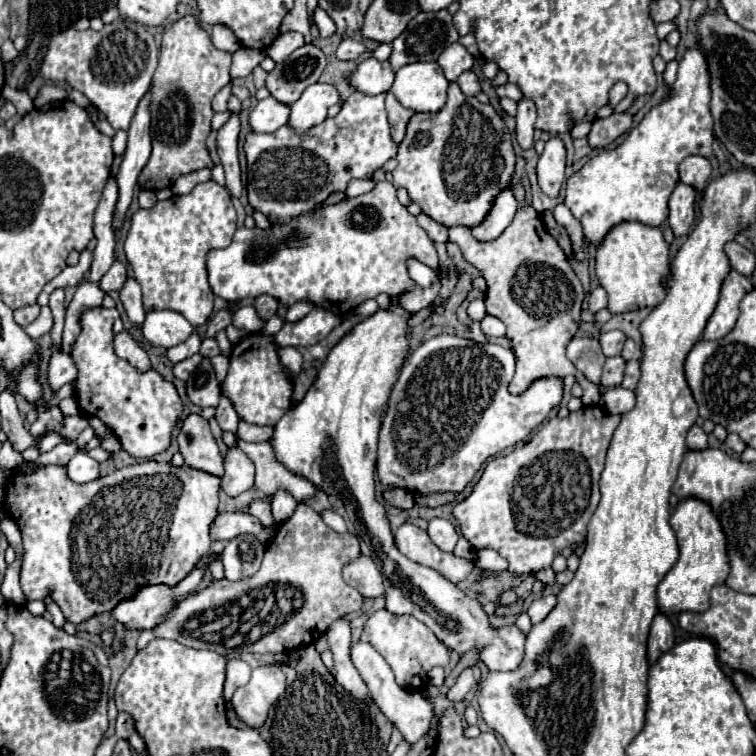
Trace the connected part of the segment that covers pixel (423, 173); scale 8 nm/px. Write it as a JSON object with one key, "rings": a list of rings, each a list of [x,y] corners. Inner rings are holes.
{"rings":[[[455,82],[449,84],[445,108],[411,116],[395,158],[399,164],[393,170],[393,186],[405,188],[411,202],[447,228],[481,224],[497,194],[511,186],[517,164],[511,132],[503,118],[491,104],[467,98]]]}

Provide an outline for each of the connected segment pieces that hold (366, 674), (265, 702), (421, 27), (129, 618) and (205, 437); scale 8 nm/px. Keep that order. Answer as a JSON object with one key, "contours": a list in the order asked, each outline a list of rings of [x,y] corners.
{"contours":[[[[358,641],[350,650],[350,656],[353,658],[355,668],[359,670],[361,678],[365,680],[375,704],[381,708],[381,712],[399,728],[399,732],[403,734],[403,738],[411,744],[415,744],[421,736],[427,734],[429,726],[431,726],[431,718],[433,718],[433,708],[427,702],[427,698],[423,698],[423,694],[419,690],[405,690],[399,688],[397,682],[393,680],[393,672],[389,672],[389,664],[385,664],[385,660],[381,660],[381,656],[377,654],[377,650],[368,643]]],[[[277,664],[259,666],[253,670],[251,680],[237,688],[231,704],[237,718],[249,728],[261,728],[273,704],[287,690],[287,678]]],[[[439,10],[439,12],[419,12],[405,28],[405,32],[401,32],[399,38],[395,38],[391,42],[391,56],[389,56],[389,64],[393,70],[399,70],[405,64],[411,62],[419,62],[419,60],[437,60],[441,50],[453,42],[457,42],[459,34],[451,22],[451,14],[447,10]]],[[[203,556],[199,560],[199,564],[195,566],[195,570],[173,588],[165,588],[165,584],[141,588],[131,600],[121,602],[111,612],[113,620],[121,622],[127,628],[139,628],[139,630],[157,626],[167,616],[169,608],[175,606],[173,598],[197,590],[199,582],[203,578],[203,568],[209,566],[211,562],[213,562],[213,556]]],[[[189,414],[189,418],[185,418],[177,434],[177,442],[187,466],[211,476],[223,476],[223,458],[219,446],[211,436],[209,424],[199,414]]]]}

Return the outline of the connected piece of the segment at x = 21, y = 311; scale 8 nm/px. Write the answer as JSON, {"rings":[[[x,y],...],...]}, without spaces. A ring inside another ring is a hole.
{"rings":[[[29,304],[29,306],[23,306],[23,308],[17,308],[15,310],[15,322],[19,326],[27,326],[31,324],[37,316],[39,316],[39,304]]]}

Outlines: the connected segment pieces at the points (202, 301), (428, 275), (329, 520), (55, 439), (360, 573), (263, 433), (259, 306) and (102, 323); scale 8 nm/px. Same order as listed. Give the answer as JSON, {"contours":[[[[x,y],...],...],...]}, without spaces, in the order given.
{"contours":[[[[209,180],[197,184],[185,196],[171,196],[169,200],[157,202],[153,208],[141,208],[131,216],[131,228],[125,240],[125,256],[133,268],[133,278],[143,288],[143,308],[145,312],[153,310],[175,310],[183,314],[191,326],[201,326],[209,320],[213,312],[215,294],[207,282],[207,268],[205,258],[207,252],[217,248],[227,248],[235,234],[237,214],[231,204],[231,194],[227,188],[219,186],[217,182]]],[[[409,260],[407,268],[409,268],[409,274],[411,274],[413,282],[419,284],[419,286],[429,286],[429,284],[431,284],[433,280],[437,280],[437,276],[441,274],[441,270],[435,272],[435,270],[431,270],[431,268],[425,268],[425,264],[421,264],[421,262],[417,262],[417,260]]],[[[323,510],[323,512],[321,512],[321,518],[325,520],[327,526],[331,526],[331,528],[337,530],[337,532],[345,532],[345,530],[347,530],[345,520],[343,520],[339,514],[335,514],[333,510]]],[[[49,434],[49,436],[45,436],[45,438],[39,442],[39,450],[41,450],[41,452],[49,452],[49,450],[53,450],[57,444],[63,444],[63,442],[67,442],[63,436],[59,436],[59,434]]],[[[361,554],[343,568],[343,578],[349,586],[357,588],[365,598],[377,598],[383,596],[383,574],[375,566],[375,562]]],[[[239,422],[237,436],[245,442],[269,442],[273,436],[273,426],[257,426],[249,422]]],[[[259,296],[259,298],[253,302],[253,306],[255,306],[259,318],[267,322],[271,316],[275,316],[279,304],[277,304],[277,300],[273,300],[271,296]]],[[[89,308],[83,312],[81,316],[81,334],[77,336],[73,350],[71,350],[71,358],[77,366],[77,378],[75,378],[75,400],[79,404],[81,416],[89,418],[89,416],[97,416],[103,420],[103,424],[107,428],[113,430],[115,436],[119,436],[119,440],[123,442],[123,448],[127,450],[129,456],[133,458],[153,458],[161,452],[165,452],[169,448],[171,442],[171,434],[173,428],[177,426],[177,420],[183,414],[183,402],[177,394],[177,388],[165,380],[157,370],[147,370],[147,372],[139,372],[133,364],[129,364],[127,360],[119,358],[113,350],[113,322],[119,316],[117,308]]]]}

